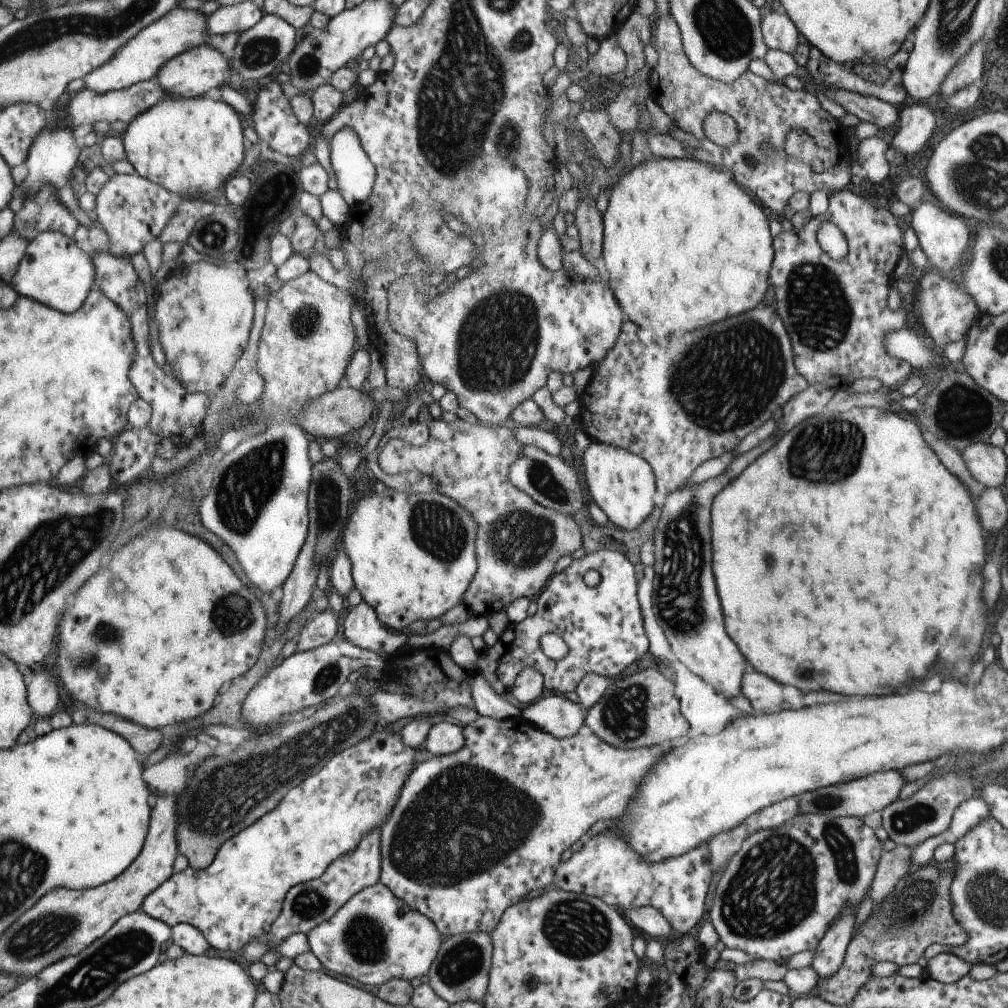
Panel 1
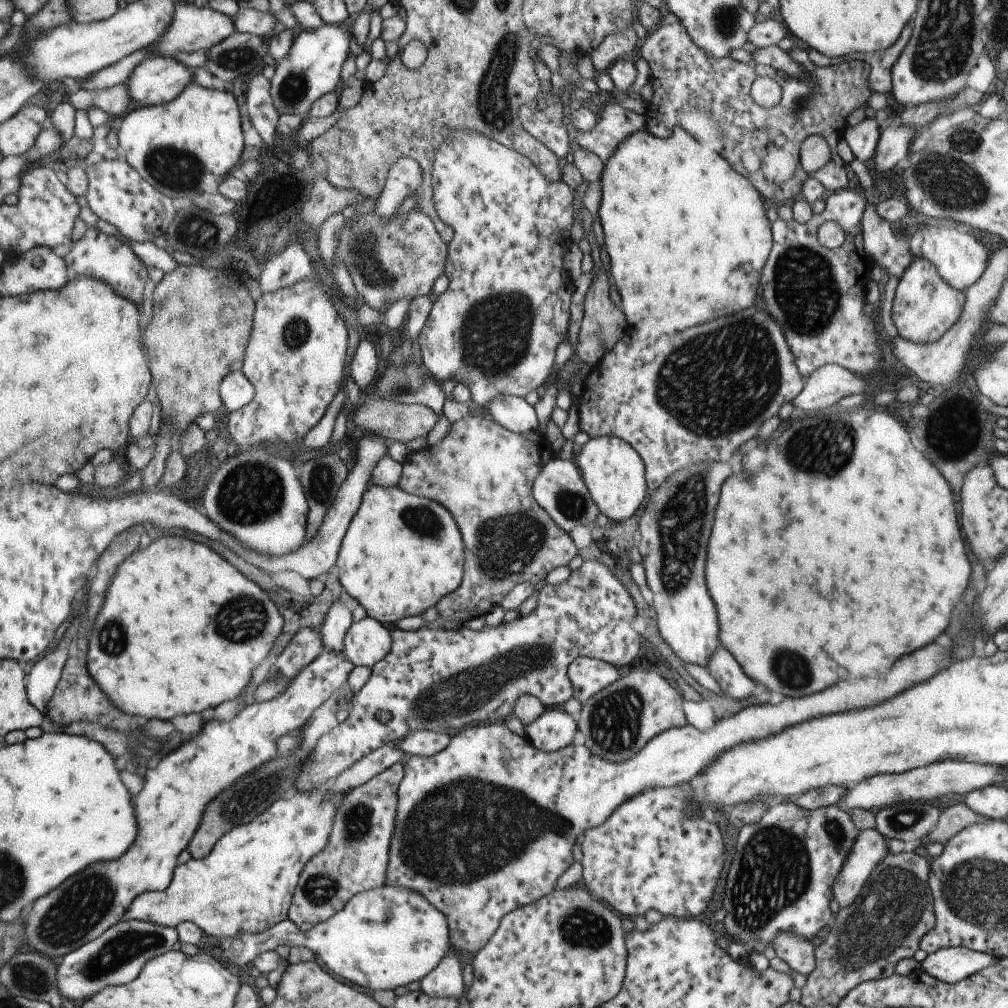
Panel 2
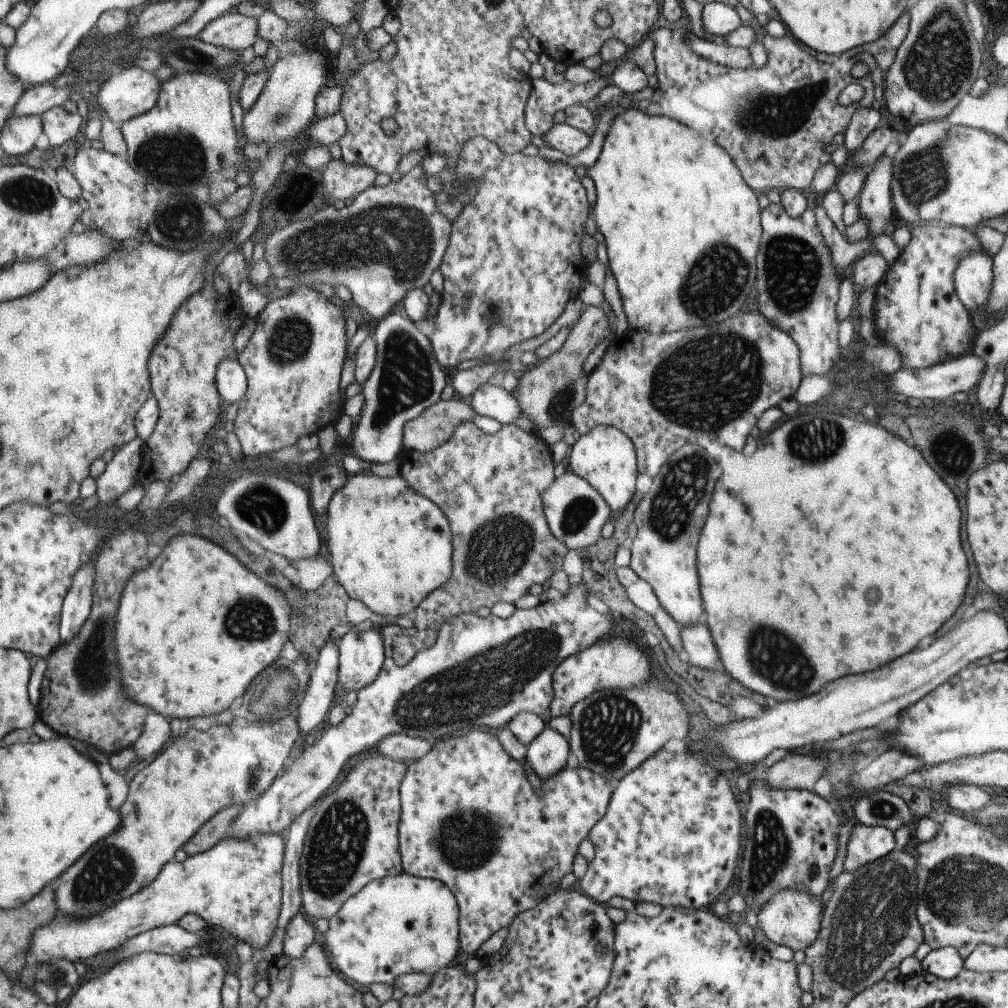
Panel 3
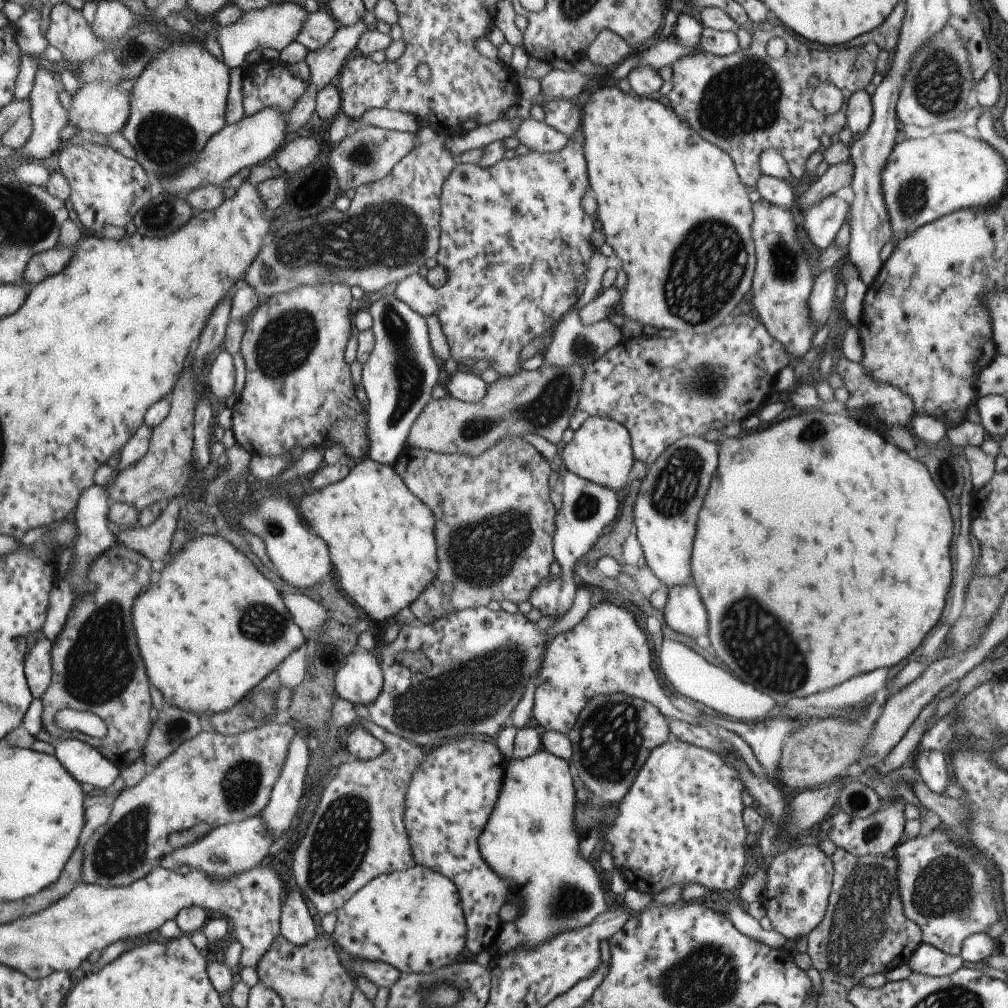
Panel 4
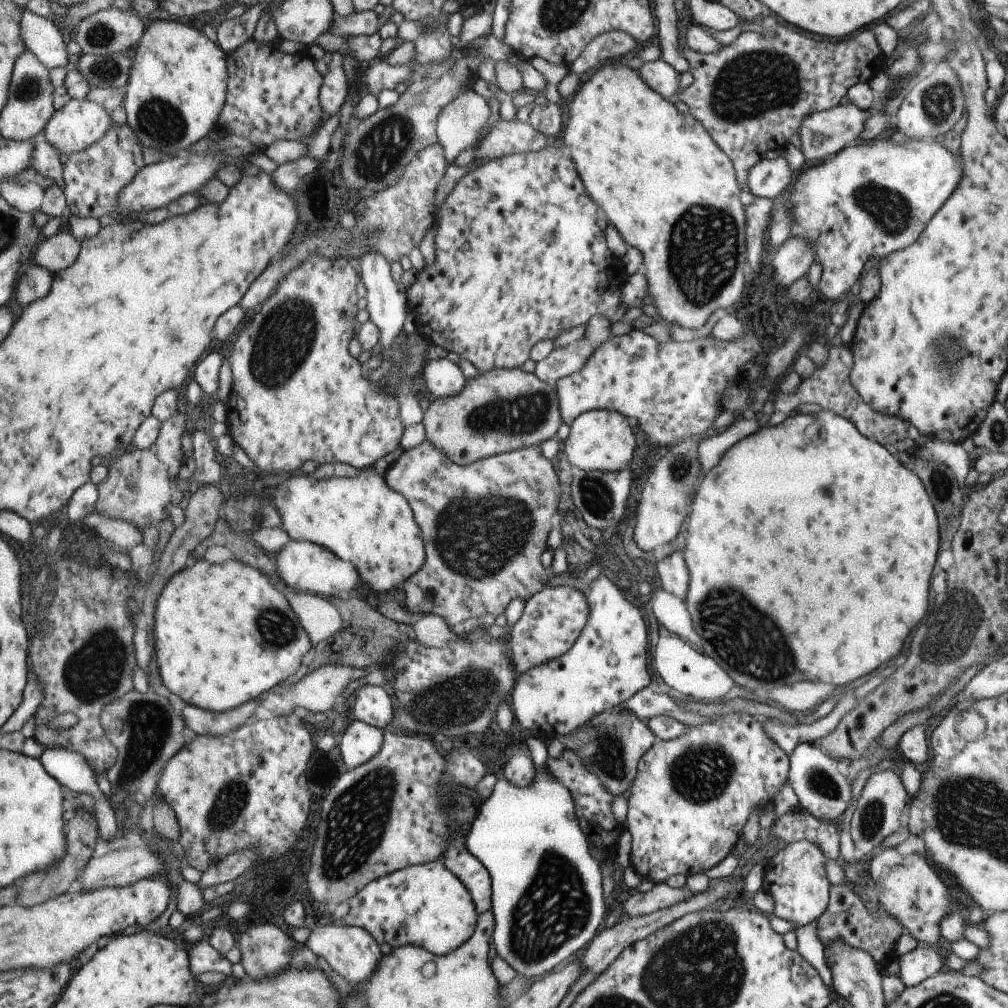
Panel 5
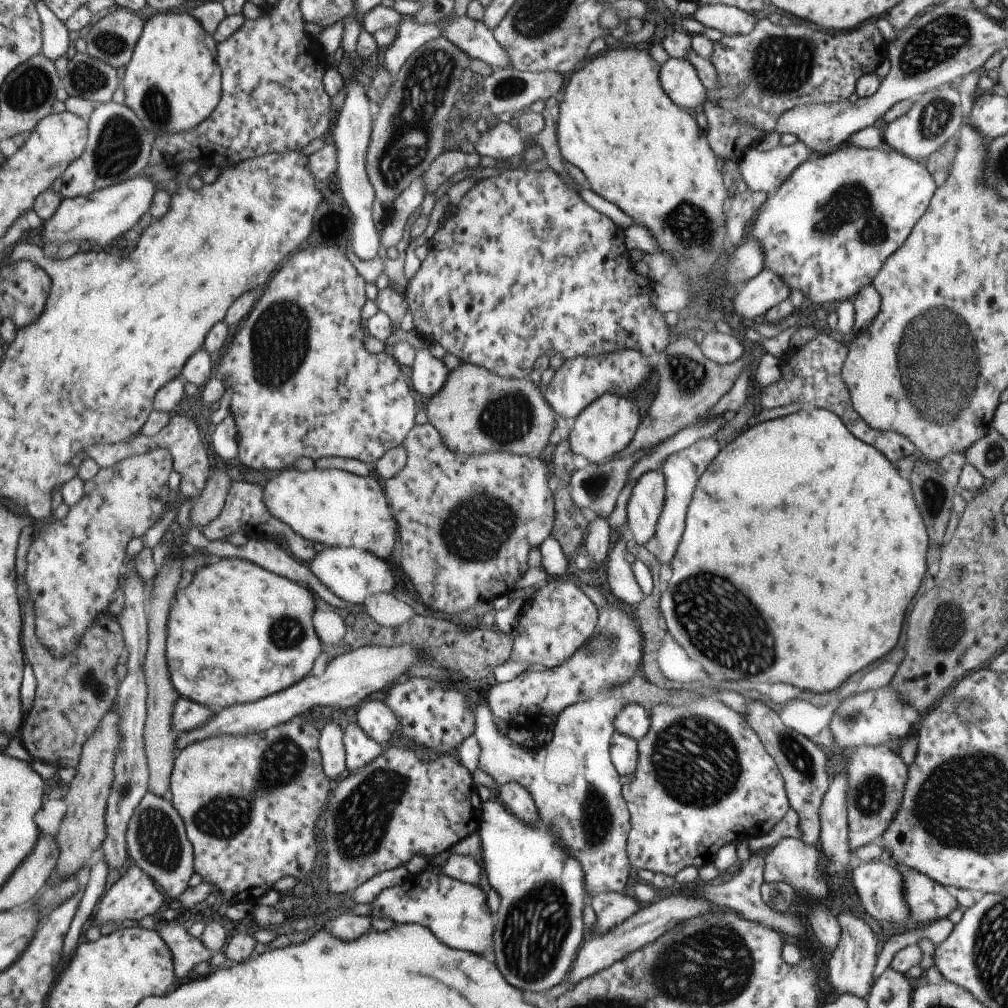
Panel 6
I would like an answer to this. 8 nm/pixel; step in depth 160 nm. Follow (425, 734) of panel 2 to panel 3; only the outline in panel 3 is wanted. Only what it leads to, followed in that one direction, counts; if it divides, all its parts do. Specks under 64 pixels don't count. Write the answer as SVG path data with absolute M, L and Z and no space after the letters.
M387 735L375 744L375 750L385 758L409 763L424 755L431 746L426 740L403 735Z

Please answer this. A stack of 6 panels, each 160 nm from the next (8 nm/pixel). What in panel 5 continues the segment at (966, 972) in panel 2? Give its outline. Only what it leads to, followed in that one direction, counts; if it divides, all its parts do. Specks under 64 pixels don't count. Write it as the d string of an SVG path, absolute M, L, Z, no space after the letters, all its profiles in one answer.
M918 944L907 954L897 957L898 978L904 987L916 986L924 979L944 970L944 958L927 945Z

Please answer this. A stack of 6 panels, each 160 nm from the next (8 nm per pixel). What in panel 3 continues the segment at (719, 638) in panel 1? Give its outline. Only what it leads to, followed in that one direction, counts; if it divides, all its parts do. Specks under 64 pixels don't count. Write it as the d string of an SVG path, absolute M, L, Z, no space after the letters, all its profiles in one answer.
M696 444L680 446L652 478L648 492L643 494L633 513L633 522L637 532L629 546L630 563L628 566L636 575L639 575L639 578L649 583L661 608L677 622L679 628L697 621L703 622L702 602L696 573L696 542L703 520L707 516L712 490L721 474L722 469L711 452L707 452Z

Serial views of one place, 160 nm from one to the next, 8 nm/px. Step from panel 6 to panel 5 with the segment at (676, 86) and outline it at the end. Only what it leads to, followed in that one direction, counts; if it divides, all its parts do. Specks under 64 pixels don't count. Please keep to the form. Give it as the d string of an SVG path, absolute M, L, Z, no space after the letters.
M662 59L644 63L639 66L637 72L643 84L663 99L674 100L675 95L679 92L677 88L679 73Z

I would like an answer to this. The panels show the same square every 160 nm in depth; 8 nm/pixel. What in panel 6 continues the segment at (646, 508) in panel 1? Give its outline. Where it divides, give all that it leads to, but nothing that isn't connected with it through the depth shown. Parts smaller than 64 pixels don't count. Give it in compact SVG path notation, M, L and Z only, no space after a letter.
M603 394L569 422L568 442L571 454L580 455L593 463L613 459L613 454L619 454L627 448L639 422L637 406L628 397Z

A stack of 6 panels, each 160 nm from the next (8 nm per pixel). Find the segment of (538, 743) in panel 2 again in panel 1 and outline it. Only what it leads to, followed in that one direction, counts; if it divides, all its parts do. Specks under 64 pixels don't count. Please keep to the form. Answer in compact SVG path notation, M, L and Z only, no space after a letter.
M551 693L545 698L538 698L520 711L520 716L536 729L555 737L569 738L583 725L584 709L568 698Z

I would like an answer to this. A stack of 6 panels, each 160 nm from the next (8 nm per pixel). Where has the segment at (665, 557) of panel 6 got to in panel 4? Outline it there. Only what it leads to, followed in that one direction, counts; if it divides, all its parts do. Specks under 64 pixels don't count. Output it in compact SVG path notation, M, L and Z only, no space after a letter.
M690 581L666 588L662 617L667 626L687 636L706 635L705 609L695 585Z

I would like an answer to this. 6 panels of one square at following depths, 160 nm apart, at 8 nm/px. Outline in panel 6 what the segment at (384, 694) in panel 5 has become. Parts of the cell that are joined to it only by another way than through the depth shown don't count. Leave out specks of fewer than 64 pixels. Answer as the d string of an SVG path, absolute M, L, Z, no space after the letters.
M371 697L364 699L356 710L355 723L366 736L381 746L386 746L391 738L397 720L393 716L393 710L383 700L374 700Z

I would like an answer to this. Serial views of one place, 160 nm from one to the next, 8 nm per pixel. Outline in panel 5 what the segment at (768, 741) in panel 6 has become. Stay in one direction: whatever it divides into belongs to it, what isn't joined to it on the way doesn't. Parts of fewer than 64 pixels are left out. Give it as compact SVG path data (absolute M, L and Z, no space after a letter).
M799 742L791 754L787 754L787 782L797 796L798 808L804 809L817 820L835 821L843 817L851 798L851 782L836 770L836 764L825 751L814 743Z

